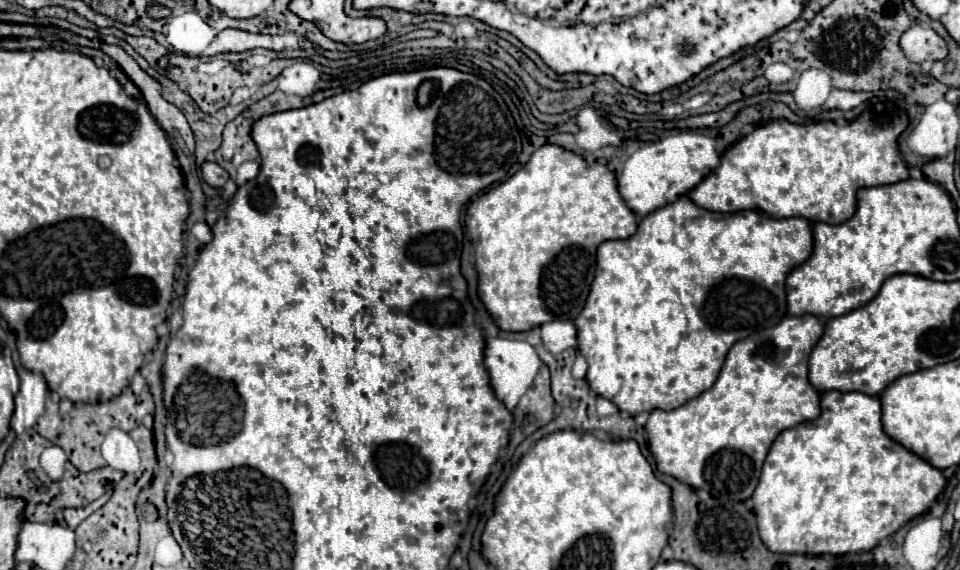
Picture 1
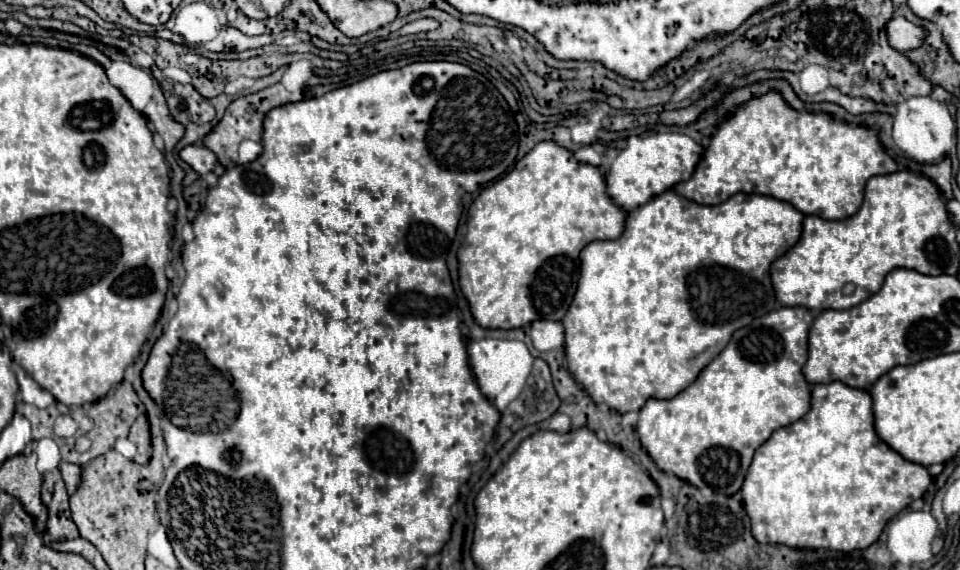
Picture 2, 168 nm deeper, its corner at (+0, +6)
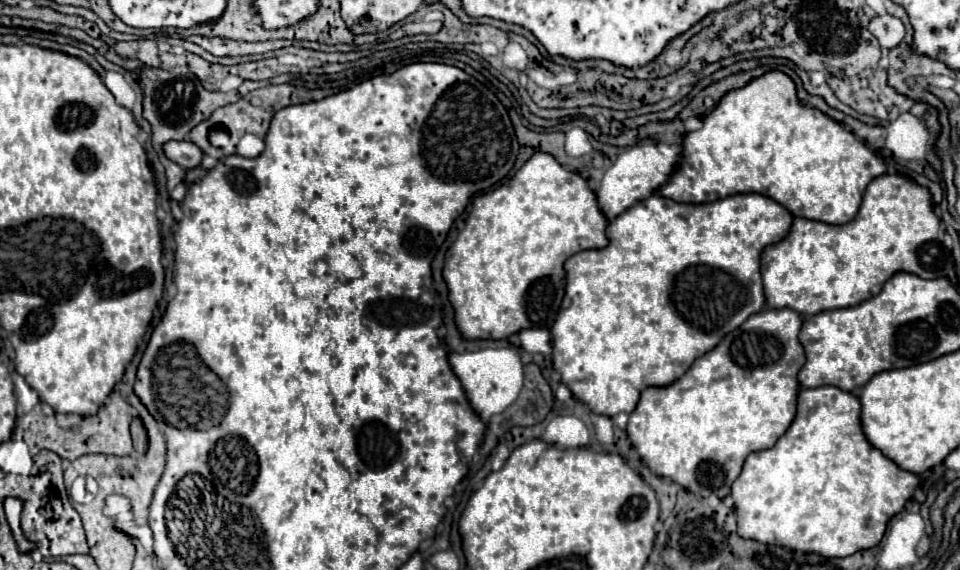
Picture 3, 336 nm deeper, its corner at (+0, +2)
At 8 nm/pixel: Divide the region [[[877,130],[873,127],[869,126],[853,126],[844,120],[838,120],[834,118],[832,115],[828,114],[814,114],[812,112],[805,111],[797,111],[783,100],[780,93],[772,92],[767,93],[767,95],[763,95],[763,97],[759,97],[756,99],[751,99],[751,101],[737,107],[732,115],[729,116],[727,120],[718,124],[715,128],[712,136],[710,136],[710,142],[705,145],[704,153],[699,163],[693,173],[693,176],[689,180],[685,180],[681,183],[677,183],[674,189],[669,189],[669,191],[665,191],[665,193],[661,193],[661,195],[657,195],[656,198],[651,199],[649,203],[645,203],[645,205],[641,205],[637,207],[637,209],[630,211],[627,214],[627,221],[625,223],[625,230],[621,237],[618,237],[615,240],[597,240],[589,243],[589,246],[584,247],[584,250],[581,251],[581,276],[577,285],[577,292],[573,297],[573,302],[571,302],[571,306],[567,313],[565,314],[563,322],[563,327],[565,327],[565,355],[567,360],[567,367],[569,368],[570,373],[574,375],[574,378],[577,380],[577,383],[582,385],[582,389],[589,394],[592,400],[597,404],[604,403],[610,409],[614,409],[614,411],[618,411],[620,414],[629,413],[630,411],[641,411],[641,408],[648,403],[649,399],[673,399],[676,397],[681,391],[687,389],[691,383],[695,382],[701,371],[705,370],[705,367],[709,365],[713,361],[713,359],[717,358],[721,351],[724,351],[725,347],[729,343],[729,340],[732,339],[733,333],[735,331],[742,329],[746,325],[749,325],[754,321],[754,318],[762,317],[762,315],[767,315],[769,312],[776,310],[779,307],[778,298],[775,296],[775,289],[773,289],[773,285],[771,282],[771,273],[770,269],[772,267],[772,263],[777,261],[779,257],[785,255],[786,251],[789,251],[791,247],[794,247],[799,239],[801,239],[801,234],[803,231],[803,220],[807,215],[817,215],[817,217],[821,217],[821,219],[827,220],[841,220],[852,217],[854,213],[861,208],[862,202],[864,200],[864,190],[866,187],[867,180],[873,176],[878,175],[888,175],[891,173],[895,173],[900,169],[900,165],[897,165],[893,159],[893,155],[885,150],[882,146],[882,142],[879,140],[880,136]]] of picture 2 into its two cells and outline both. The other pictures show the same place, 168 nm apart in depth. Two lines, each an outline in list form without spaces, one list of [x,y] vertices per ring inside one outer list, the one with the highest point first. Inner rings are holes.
[[[767,93],[737,107],[727,120],[718,124],[693,176],[677,183],[674,191],[700,205],[725,203],[737,193],[766,195],[790,203],[805,216],[817,215],[833,221],[850,218],[861,208],[869,178],[900,169],[893,161],[895,157],[882,146],[878,133],[873,127],[853,126],[832,115],[797,111],[785,103],[780,93]]]
[[[669,189],[651,199],[649,203],[630,211],[621,237],[615,240],[592,241],[581,251],[581,276],[577,292],[562,320],[565,327],[565,355],[570,373],[596,404],[604,403],[620,414],[641,411],[649,399],[673,399],[695,382],[701,371],[724,351],[735,331],[751,324],[754,318],[767,315],[779,307],[771,282],[770,269],[774,261],[785,255],[786,251],[801,239],[804,218],[805,215],[790,203],[766,195],[737,193],[730,196],[725,203],[700,205],[679,195],[674,189]]]

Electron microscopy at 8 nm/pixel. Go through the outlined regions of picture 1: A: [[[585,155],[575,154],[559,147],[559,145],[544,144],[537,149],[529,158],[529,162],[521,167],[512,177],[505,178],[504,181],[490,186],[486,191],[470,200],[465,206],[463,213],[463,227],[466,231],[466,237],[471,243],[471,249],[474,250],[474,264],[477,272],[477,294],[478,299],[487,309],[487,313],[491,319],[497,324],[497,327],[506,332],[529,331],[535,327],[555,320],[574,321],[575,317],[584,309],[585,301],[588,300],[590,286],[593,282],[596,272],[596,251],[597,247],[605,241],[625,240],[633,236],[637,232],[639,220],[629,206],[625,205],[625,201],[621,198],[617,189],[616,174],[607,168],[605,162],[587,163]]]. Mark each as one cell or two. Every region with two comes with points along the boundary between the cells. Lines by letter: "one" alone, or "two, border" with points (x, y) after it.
A: one

